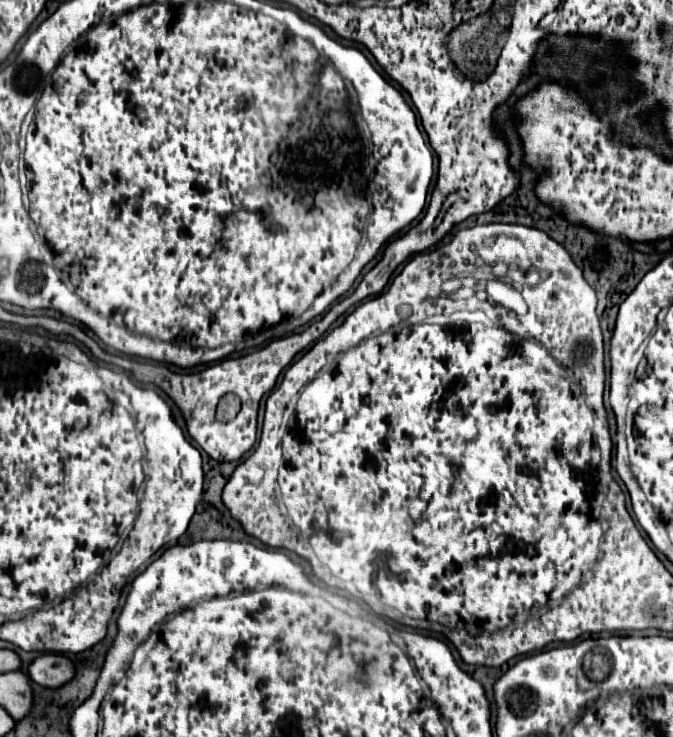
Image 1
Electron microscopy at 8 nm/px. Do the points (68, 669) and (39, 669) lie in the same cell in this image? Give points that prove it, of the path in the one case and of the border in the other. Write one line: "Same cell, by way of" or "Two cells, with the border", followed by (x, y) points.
Same cell, by way of (54, 673)

